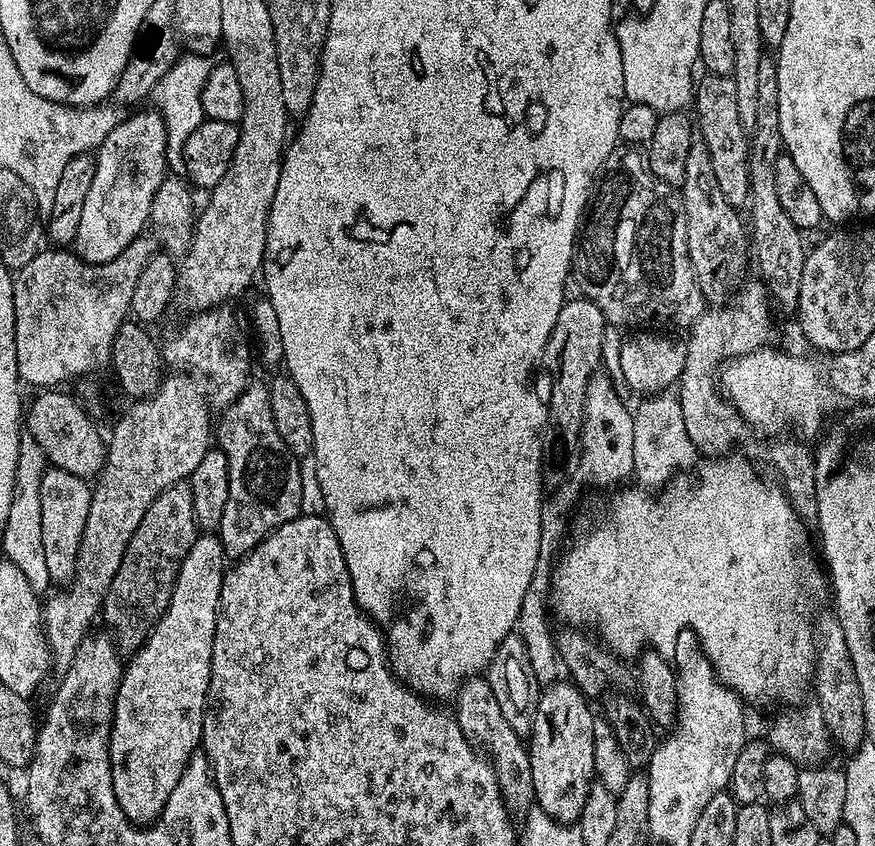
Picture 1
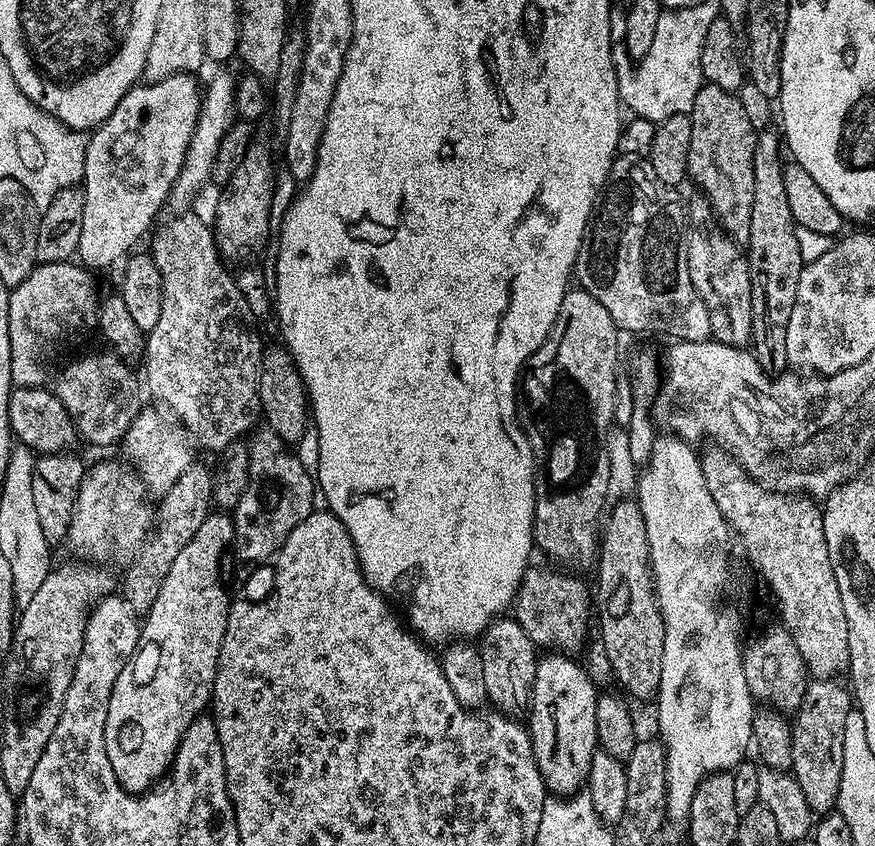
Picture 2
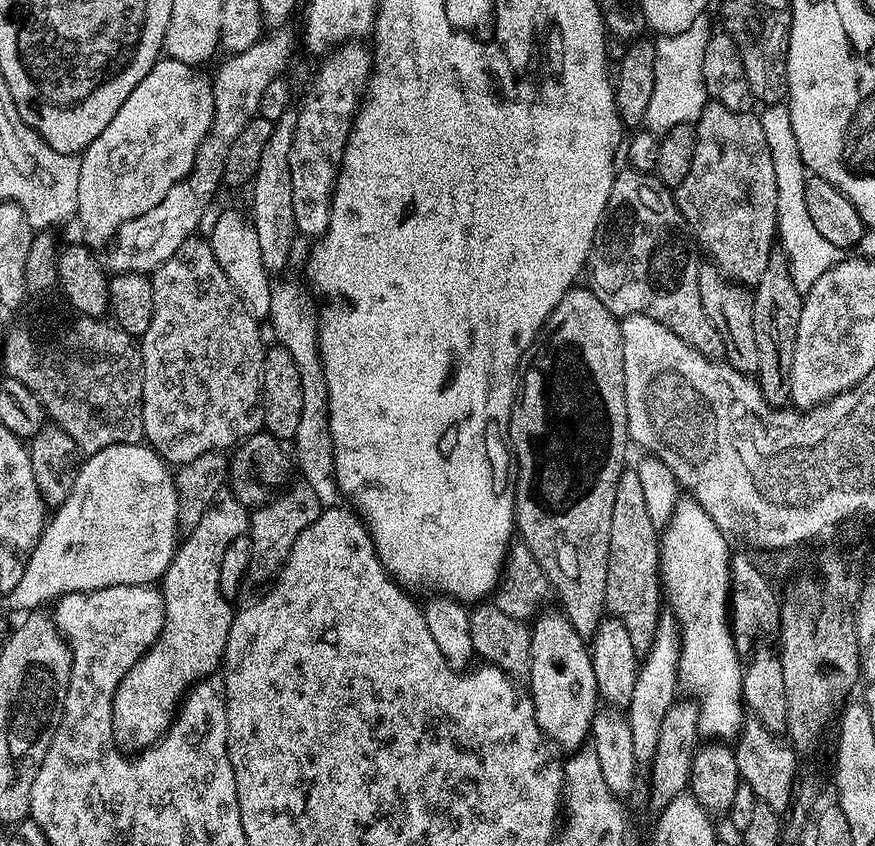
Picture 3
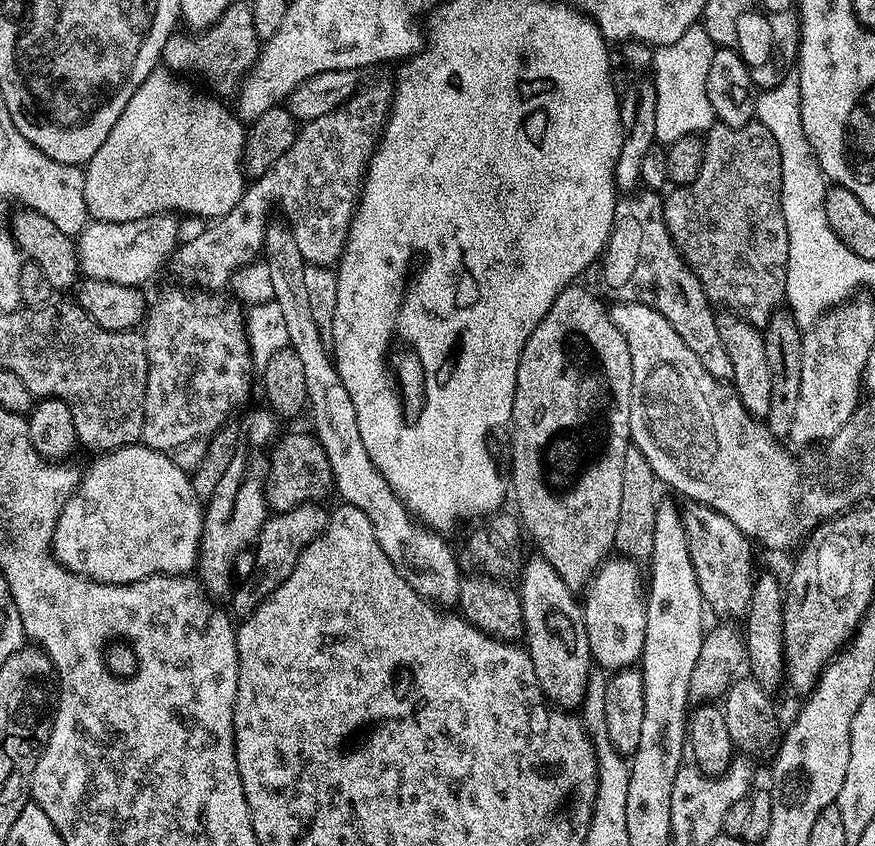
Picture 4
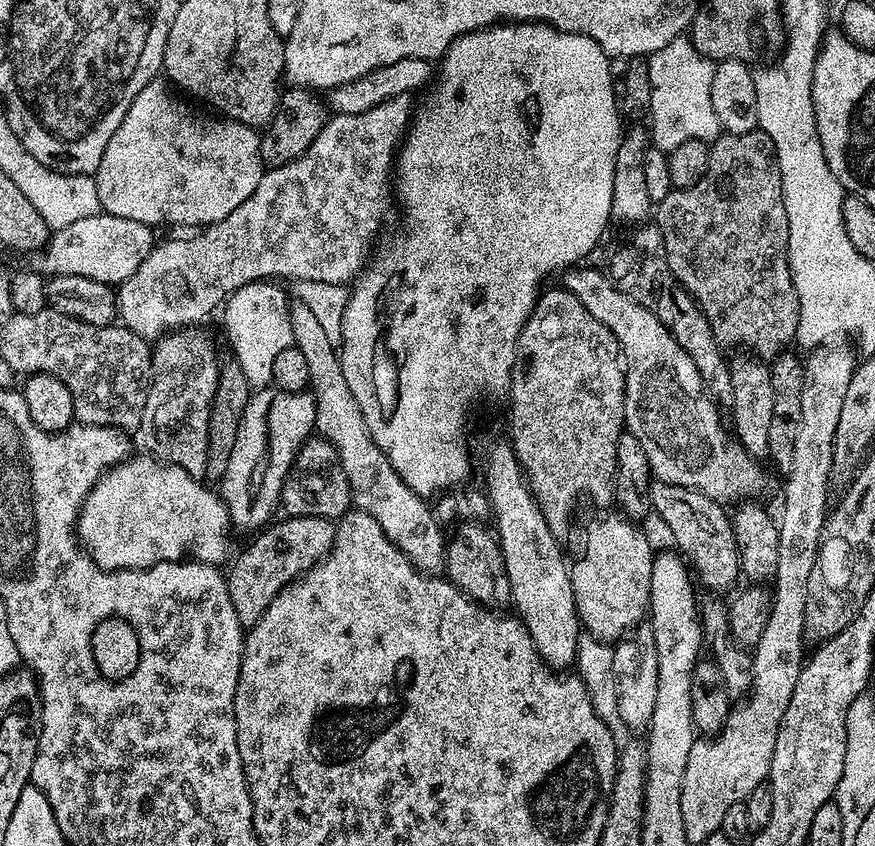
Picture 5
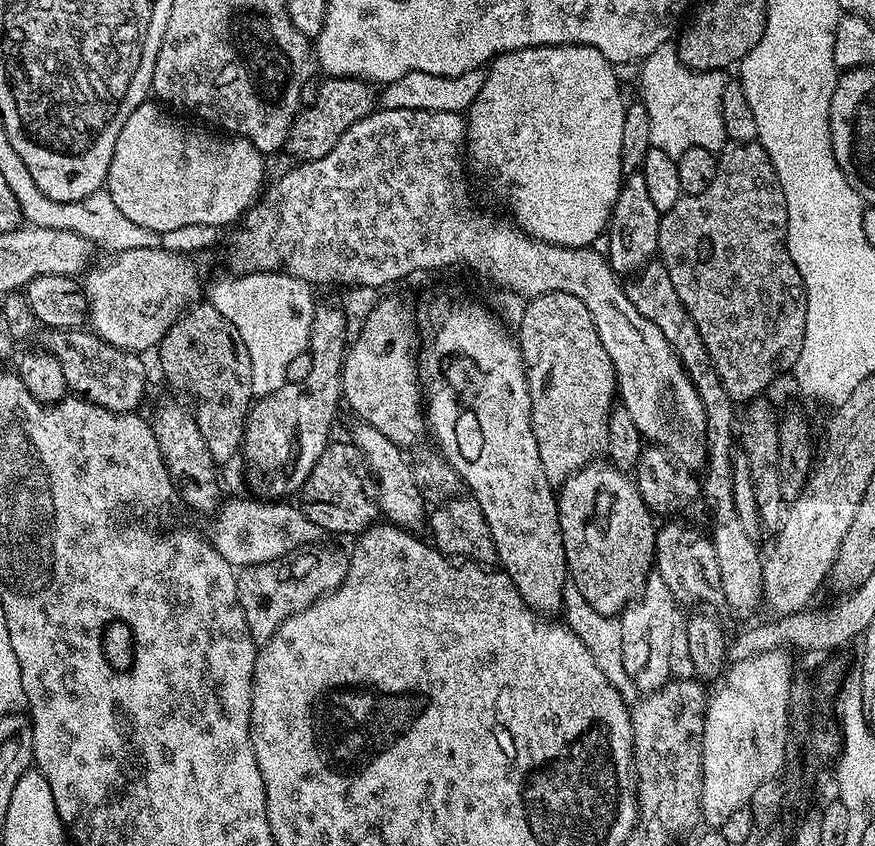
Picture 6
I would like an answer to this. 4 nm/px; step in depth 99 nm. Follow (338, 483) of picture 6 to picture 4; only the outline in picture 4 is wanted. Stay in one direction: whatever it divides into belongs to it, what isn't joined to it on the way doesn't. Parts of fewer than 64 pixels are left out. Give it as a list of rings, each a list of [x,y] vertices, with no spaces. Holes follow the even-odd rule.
[[[288,432],[285,436],[283,433],[270,449],[264,500],[273,513],[289,512],[309,502],[324,502],[328,495],[333,495],[334,481],[326,450],[315,435],[305,432]]]

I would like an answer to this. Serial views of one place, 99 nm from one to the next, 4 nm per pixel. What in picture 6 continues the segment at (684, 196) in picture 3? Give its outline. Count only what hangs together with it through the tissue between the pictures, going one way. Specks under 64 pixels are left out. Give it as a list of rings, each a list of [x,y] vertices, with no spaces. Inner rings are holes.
[[[758,142],[746,144],[733,143],[719,153],[716,162],[714,182],[702,190],[702,194],[693,196],[681,195],[680,201],[673,208],[663,213],[658,230],[658,260],[666,266],[666,274],[670,274],[670,282],[674,282],[674,290],[678,290],[678,298],[682,298],[682,306],[690,314],[702,342],[706,346],[706,354],[710,354],[710,362],[733,402],[747,402],[759,397],[783,372],[791,373],[798,362],[798,354],[802,354],[802,338],[806,334],[806,290],[802,278],[798,274],[798,266],[788,253],[788,215],[786,214],[786,198],[782,194],[782,186],[778,182],[778,174],[766,154],[766,150]]]

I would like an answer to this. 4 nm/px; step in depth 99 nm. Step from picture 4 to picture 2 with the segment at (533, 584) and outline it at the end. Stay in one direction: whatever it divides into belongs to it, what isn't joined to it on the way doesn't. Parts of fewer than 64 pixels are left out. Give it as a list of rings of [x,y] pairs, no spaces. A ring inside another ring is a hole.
[[[544,654],[536,665],[536,676],[530,681],[530,711],[526,727],[532,737],[532,753],[544,779],[545,789],[554,790],[557,796],[570,796],[585,787],[590,774],[591,759],[598,749],[596,738],[597,681],[588,677],[587,667],[579,659],[565,654]]]

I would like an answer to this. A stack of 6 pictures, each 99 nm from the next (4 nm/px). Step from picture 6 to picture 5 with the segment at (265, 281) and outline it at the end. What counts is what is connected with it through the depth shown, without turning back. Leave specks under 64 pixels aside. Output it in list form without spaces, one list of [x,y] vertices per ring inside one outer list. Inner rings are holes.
[[[257,282],[242,286],[238,291],[232,293],[223,305],[224,328],[228,331],[228,340],[236,348],[244,348],[244,356],[248,360],[264,360],[269,365],[278,359],[282,350],[293,347],[292,319],[290,318],[290,299],[279,288],[276,282]]]

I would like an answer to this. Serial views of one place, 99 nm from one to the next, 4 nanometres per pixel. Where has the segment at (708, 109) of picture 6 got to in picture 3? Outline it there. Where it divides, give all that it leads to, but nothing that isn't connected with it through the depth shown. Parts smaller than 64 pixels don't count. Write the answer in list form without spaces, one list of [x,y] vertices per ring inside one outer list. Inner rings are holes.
[[[707,15],[694,18],[682,34],[660,36],[655,41],[654,91],[650,94],[650,106],[646,106],[643,122],[647,131],[663,134],[674,126],[695,125],[708,103],[708,91],[702,82],[702,58],[706,58],[706,42],[710,42],[714,31],[708,19]]]

